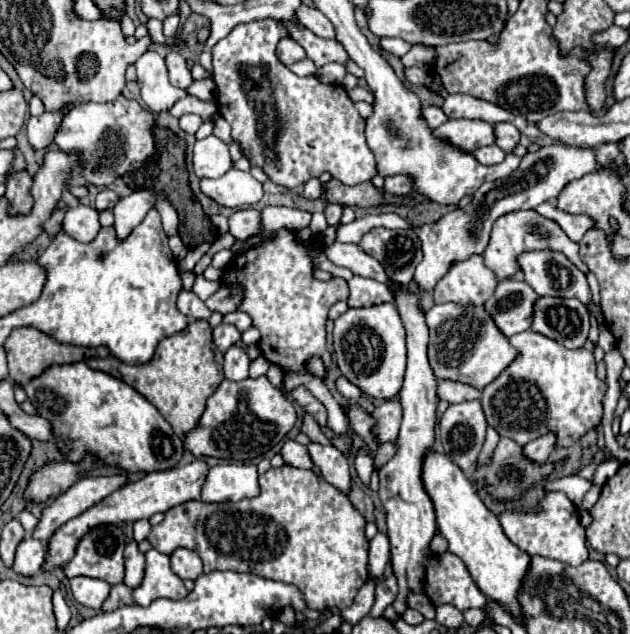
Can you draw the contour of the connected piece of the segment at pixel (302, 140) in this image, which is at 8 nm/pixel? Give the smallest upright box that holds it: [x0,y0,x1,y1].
[213,19,375,189]

